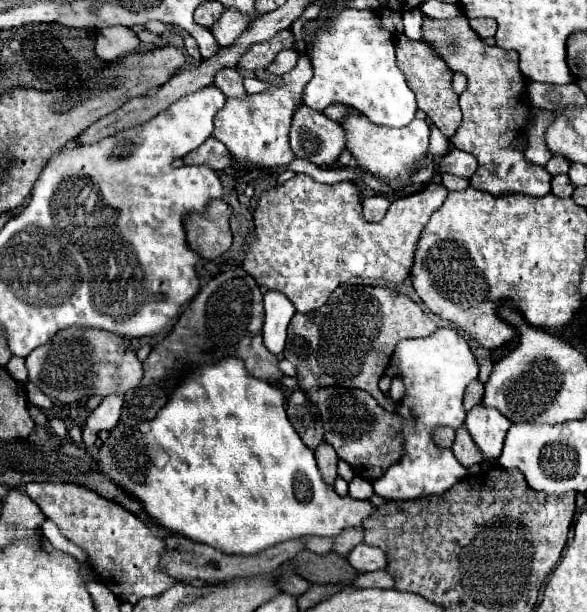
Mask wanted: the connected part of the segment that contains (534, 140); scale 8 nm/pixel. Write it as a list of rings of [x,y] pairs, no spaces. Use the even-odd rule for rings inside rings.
[[[540,110],[536,114],[536,120],[532,122],[532,128],[528,128],[526,132],[526,138],[528,138],[528,146],[524,150],[526,154],[526,160],[528,162],[534,162],[538,166],[546,166],[546,162],[552,158],[548,146],[546,146],[546,140],[544,140],[544,132],[548,128],[548,124],[556,118],[554,112],[548,112],[548,110]]]

